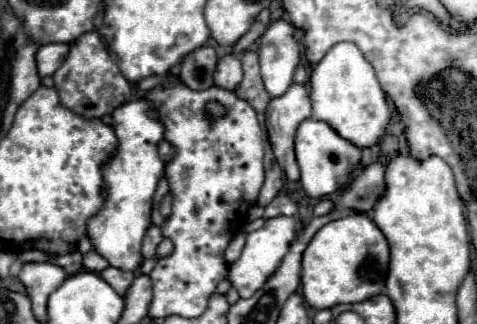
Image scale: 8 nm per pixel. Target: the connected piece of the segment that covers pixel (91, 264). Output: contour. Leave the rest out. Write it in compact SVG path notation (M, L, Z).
M90 251L90 253L86 253L86 255L84 255L84 267L86 267L88 271L100 273L100 271L104 271L104 269L108 267L108 261L106 261L106 259L102 259L96 251Z

